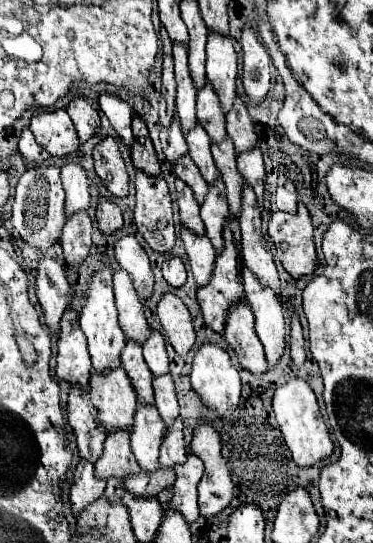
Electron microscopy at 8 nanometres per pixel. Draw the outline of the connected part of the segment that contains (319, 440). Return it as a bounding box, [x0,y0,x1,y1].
[273,378,333,466]

